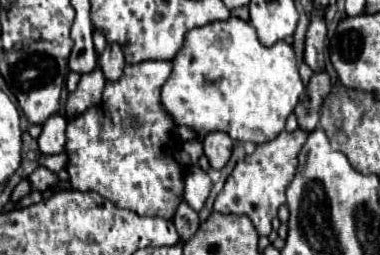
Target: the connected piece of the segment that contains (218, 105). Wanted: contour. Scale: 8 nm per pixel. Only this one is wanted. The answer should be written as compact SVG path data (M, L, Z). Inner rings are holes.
M230 17L228 21L212 21L212 25L202 25L200 29L190 29L186 33L180 53L172 59L172 77L162 85L160 101L164 109L172 113L176 125L186 125L202 137L212 131L224 131L236 141L252 141L260 145L276 139L278 133L284 131L286 119L294 111L302 93L304 85L298 75L292 45L278 41L272 47L264 47L248 21Z

